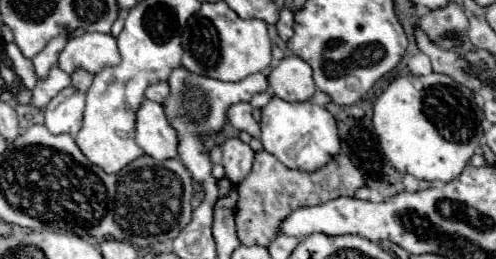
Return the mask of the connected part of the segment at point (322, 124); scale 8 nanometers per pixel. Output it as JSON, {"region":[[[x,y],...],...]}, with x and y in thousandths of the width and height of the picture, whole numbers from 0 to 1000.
{"region":[[[546,371],[542,402],[526,417],[522,486],[530,571],[587,656],[635,664],[667,625],[667,610],[688,579],[675,456],[651,409],[639,409],[631,394],[571,394],[567,378]]]}

